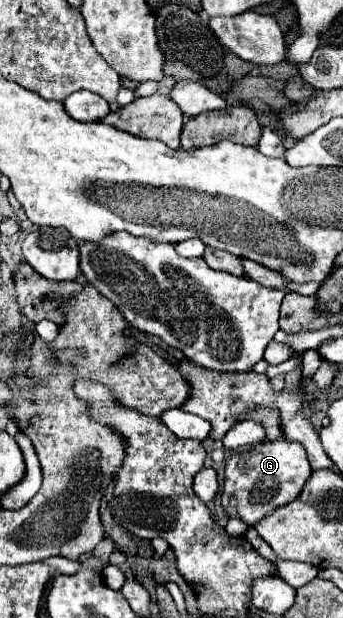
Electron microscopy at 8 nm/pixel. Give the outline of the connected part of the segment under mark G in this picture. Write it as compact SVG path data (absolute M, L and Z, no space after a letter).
M285 438L267 444L261 442L249 450L235 454L225 464L227 466L221 504L229 516L241 518L247 526L253 526L255 520L261 520L267 512L273 512L277 506L283 506L299 496L305 480L311 476L305 448Z

